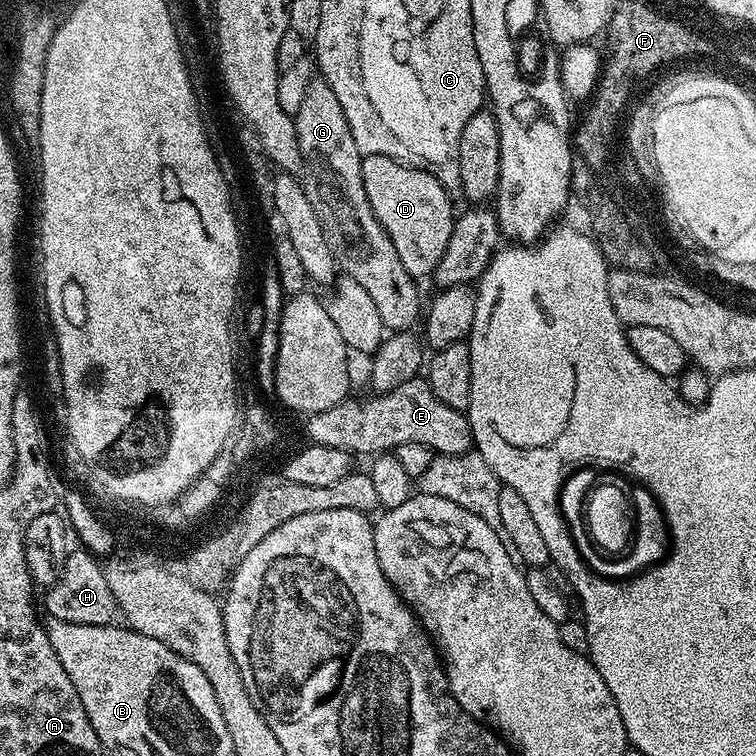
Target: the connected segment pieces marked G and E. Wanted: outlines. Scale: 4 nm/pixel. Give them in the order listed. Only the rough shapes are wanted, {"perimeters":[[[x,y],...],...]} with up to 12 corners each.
{"perimeters":[[[327,80],[294,119],[304,192],[339,271],[385,329],[422,316],[417,281],[369,205]],[[427,379],[315,419],[323,443],[349,454],[418,443],[473,451],[461,409]]]}

